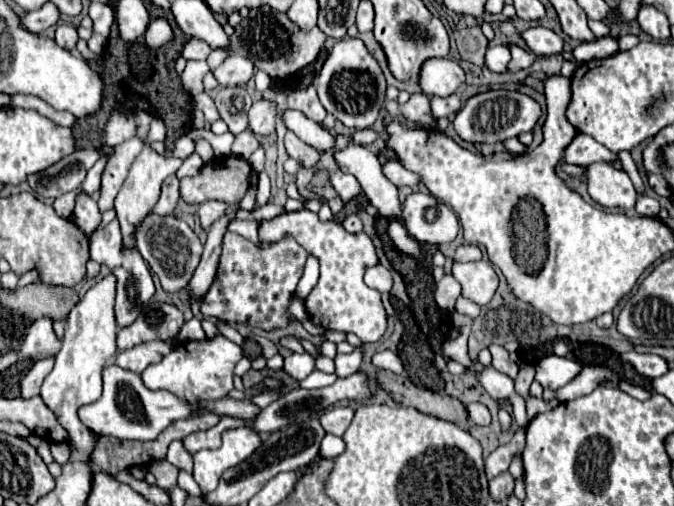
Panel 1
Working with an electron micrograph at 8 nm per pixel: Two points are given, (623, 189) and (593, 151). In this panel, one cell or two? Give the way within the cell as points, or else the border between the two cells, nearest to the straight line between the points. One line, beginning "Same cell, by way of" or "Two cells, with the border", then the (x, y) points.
Two cells, with the border (587, 166), (597, 162), (609, 162), (612, 163), (612, 165), (614, 165), (616, 169), (623, 170)

